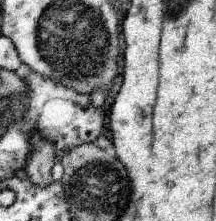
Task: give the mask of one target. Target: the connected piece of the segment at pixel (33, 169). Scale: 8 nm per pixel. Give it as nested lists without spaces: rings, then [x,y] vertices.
[[[32,133],[31,136],[34,149],[24,170],[35,186],[46,187],[53,182],[51,169],[55,163],[60,162],[61,157],[56,155],[53,143],[43,139],[38,133]]]

